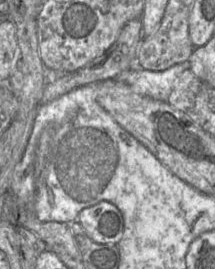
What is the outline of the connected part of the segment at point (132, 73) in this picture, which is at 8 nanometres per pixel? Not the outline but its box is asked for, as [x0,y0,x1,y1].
[115,61,190,101]

